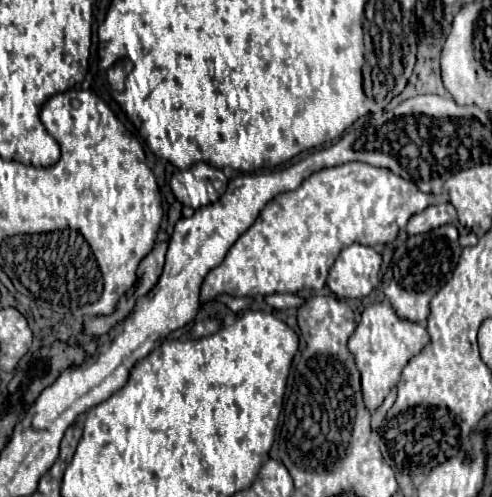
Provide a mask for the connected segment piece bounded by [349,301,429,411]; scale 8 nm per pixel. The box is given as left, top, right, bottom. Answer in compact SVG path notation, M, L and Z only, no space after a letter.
M387 301L365 307L355 333L349 337L349 351L353 353L357 369L361 373L363 399L369 411L375 411L383 403L391 387L397 385L407 361L413 355L417 355L427 343L429 343L429 335L425 327L399 317Z

